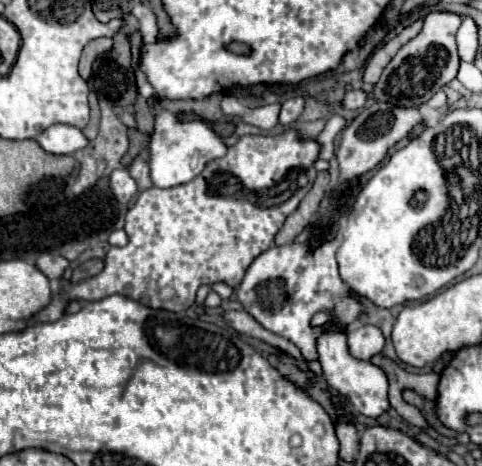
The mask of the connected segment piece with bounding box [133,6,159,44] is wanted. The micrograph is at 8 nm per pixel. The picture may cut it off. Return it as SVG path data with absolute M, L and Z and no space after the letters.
M139 6L137 10L133 10L133 14L137 16L139 24L141 24L141 34L143 34L143 44L147 42L153 42L159 34L159 28L157 28L157 20L155 20L155 14L145 8L145 6Z

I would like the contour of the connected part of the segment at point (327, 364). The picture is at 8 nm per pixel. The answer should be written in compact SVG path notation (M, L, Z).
M329 330L323 336L319 336L317 354L319 354L319 362L323 366L325 380L329 382L329 386L333 390L337 390L341 396L347 398L347 402L351 404L353 410L357 410L359 414L363 414L367 418L379 418L383 412L387 412L387 408L389 408L387 376L383 374L381 368L373 366L371 362L357 360L357 358L353 358L349 354L349 350L347 350L347 334L345 332Z

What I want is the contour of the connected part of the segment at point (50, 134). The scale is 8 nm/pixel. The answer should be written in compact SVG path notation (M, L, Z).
M67 124L49 126L47 130L43 130L43 134L39 134L37 142L51 154L73 154L89 144L79 128Z

